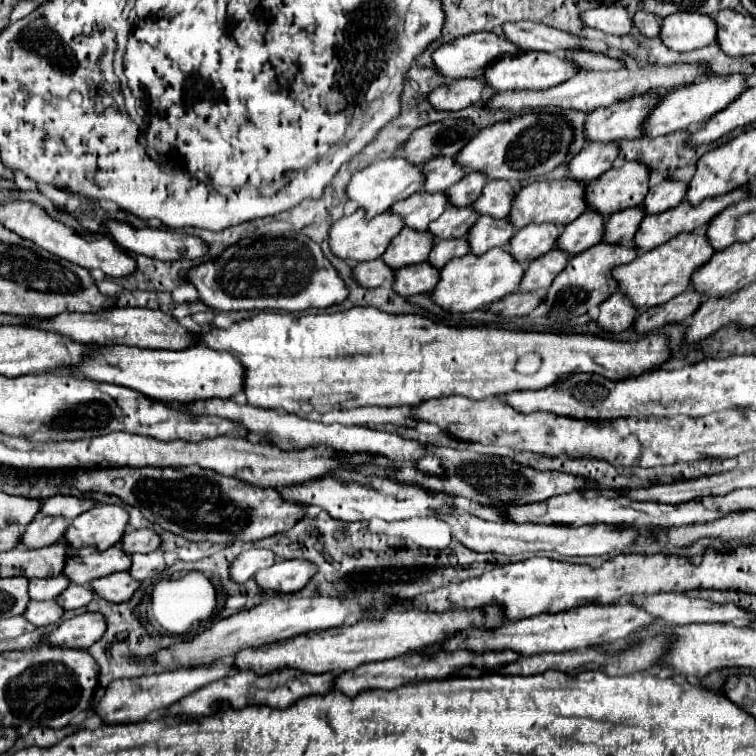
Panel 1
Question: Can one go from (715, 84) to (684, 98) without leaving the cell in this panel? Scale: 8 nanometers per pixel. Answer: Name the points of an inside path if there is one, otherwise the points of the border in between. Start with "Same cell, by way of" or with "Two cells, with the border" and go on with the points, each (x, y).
Same cell, by way of (700, 100)

